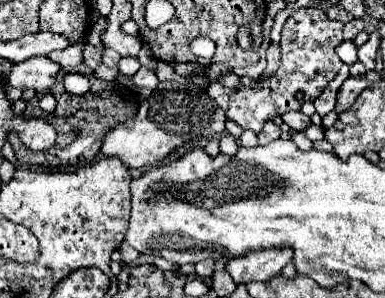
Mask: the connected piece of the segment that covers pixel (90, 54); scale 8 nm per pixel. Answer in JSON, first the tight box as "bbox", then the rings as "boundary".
{"bbox":[84,44,102,70],"boundary":[[[86,44],[86,46],[84,46],[84,64],[86,64],[88,68],[96,70],[100,62],[102,62],[102,58],[100,58],[100,50],[94,48],[92,44]]]}

